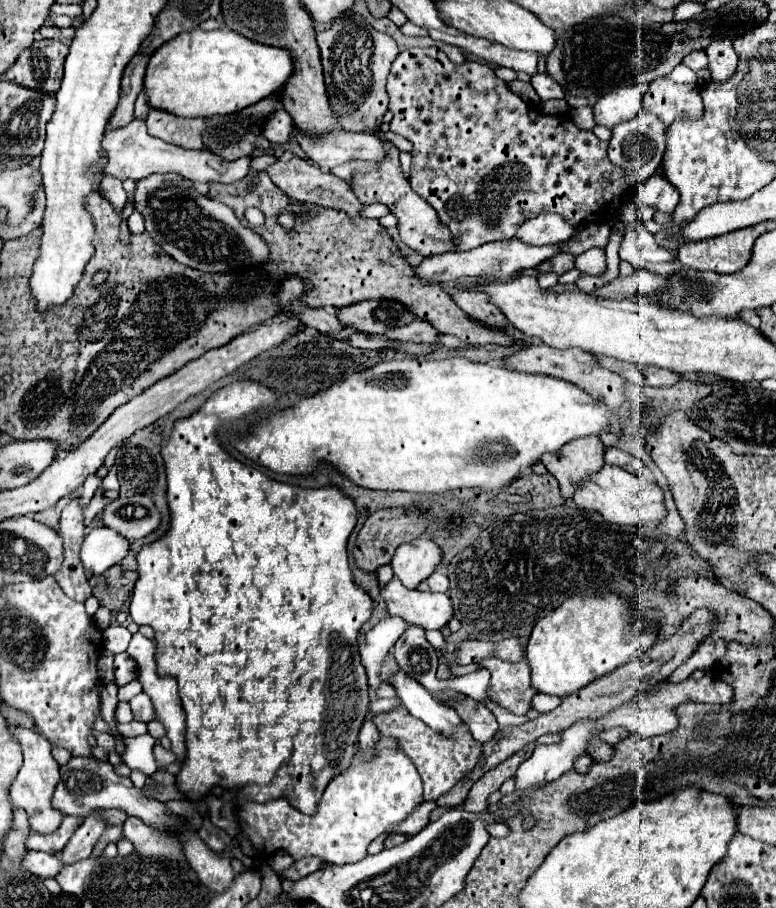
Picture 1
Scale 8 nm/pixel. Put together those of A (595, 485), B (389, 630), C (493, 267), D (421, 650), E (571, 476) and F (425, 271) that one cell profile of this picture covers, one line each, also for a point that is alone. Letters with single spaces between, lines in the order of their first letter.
A
B
C F
D
E

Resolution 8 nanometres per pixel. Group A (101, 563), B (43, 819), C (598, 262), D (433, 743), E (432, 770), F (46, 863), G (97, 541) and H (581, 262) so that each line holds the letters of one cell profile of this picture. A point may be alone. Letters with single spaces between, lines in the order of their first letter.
A G
B
C H
D E
F

